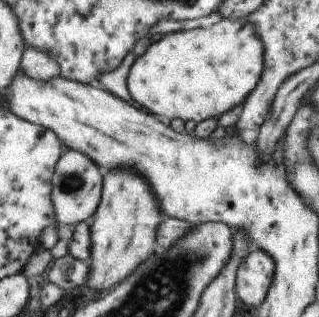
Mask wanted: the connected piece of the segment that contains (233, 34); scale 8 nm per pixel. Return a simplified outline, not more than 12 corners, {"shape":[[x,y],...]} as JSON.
{"shape":[[244,18],[163,35],[128,72],[134,99],[198,123],[262,70]]}

